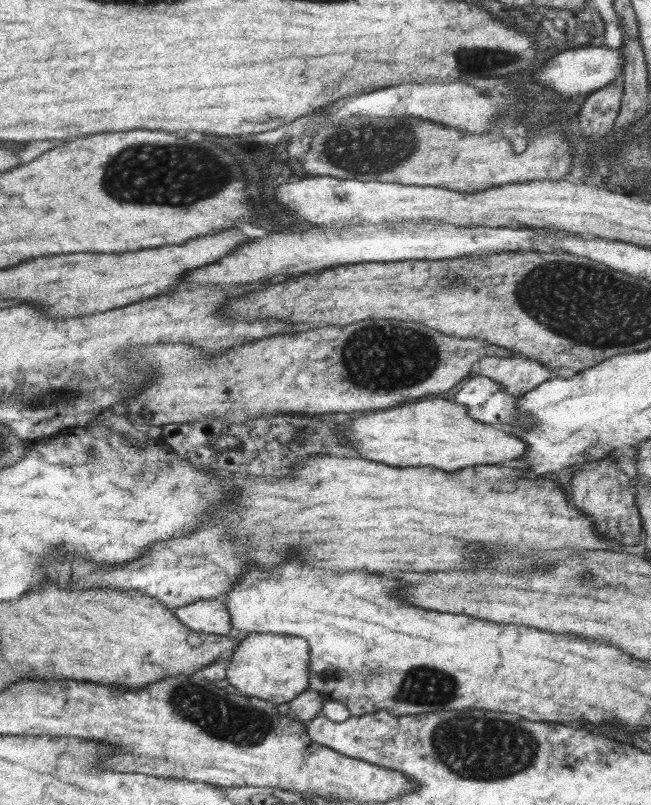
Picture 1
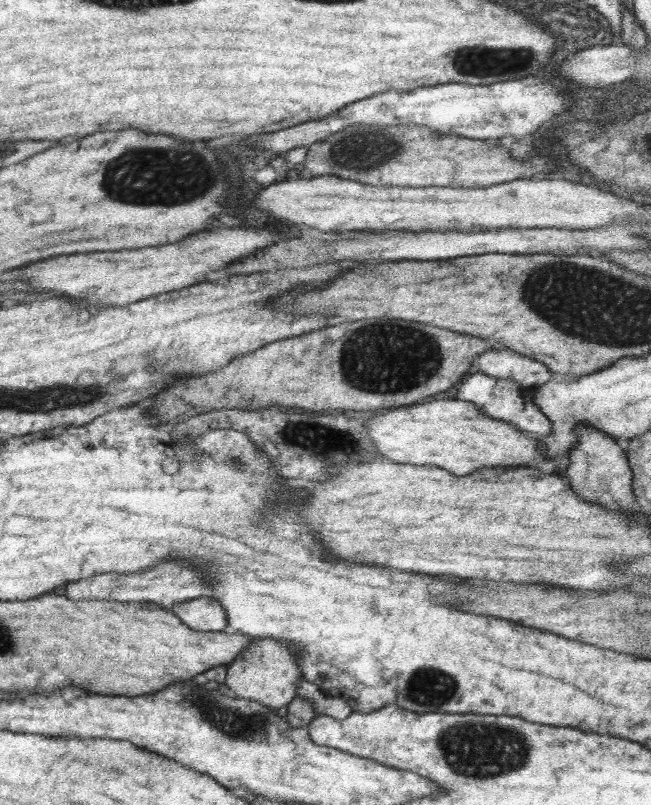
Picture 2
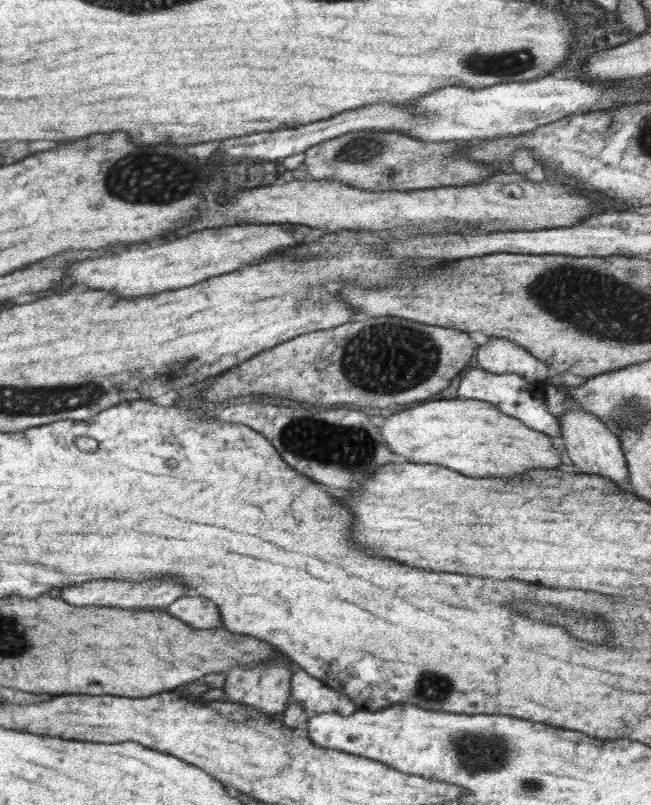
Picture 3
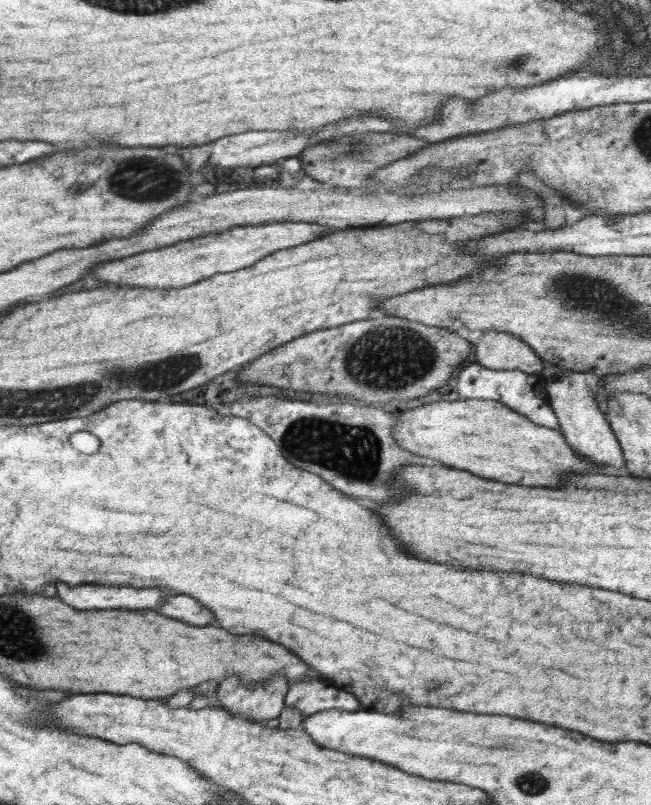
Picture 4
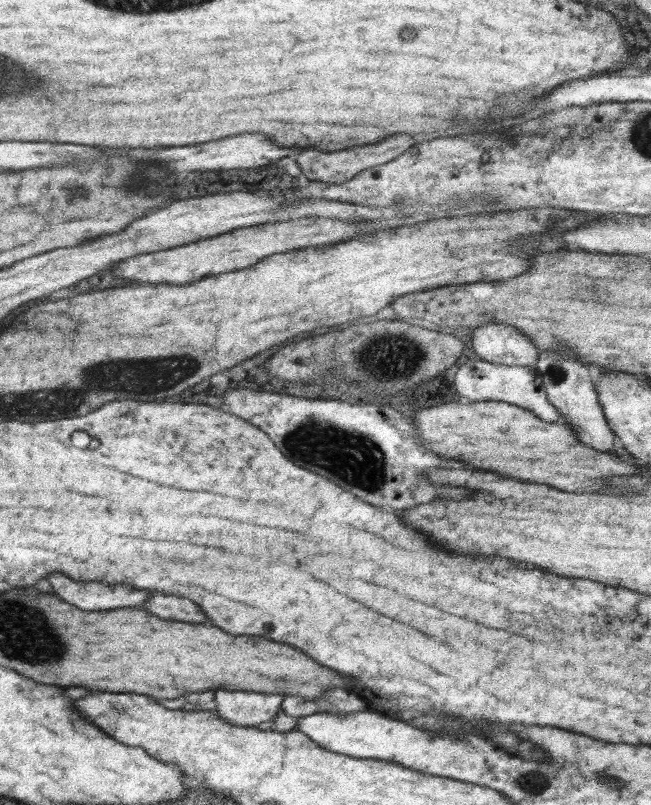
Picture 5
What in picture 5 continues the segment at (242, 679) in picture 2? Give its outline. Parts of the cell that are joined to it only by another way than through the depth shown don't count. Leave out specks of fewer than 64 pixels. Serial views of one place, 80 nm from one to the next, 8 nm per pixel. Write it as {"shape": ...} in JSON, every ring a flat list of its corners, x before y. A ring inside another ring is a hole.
{"shape":[[215,690,215,700,220,718,238,726,257,727,268,722,281,711,285,696,264,694,262,692,234,692,234,690]]}

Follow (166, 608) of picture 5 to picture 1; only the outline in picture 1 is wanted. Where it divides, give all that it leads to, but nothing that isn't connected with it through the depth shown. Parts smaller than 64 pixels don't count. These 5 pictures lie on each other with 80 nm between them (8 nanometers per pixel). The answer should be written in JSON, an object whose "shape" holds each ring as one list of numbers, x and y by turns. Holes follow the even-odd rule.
{"shape":[[200,600,172,610,179,622,186,627,204,634,233,633,228,608,218,600]]}

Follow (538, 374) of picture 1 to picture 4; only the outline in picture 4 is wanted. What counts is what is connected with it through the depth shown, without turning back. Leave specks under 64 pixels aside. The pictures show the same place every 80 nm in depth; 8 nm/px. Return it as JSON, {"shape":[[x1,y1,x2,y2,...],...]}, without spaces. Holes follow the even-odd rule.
{"shape":[[484,330,480,342,476,344,476,361,490,370,521,370,526,374,541,374,544,361,532,348,518,337,507,332]]}

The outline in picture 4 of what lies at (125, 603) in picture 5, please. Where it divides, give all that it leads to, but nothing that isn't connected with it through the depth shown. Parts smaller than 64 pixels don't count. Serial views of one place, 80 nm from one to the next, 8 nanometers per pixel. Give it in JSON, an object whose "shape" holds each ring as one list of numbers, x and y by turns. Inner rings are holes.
{"shape":[[58,582,58,598,74,608,126,608,157,610,164,600,164,592,156,588,130,588,130,586,106,586,98,583,85,583,70,587]]}

